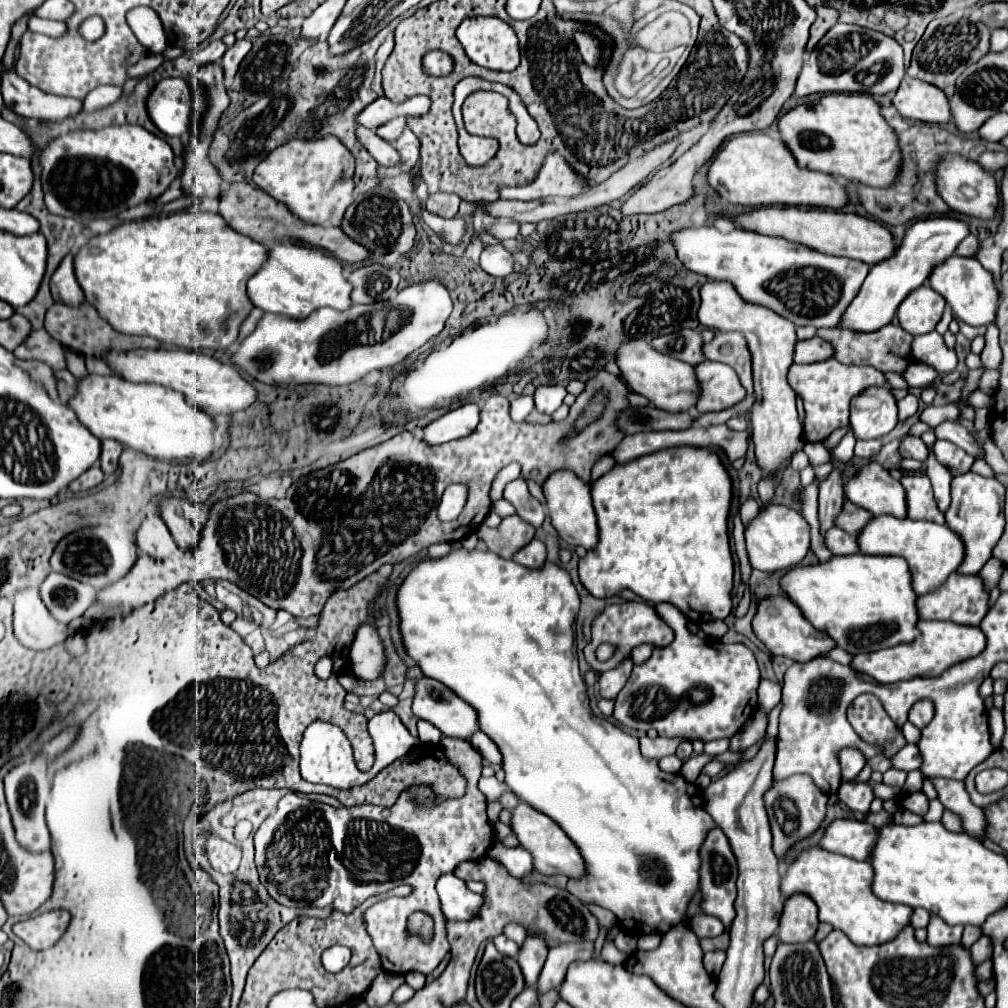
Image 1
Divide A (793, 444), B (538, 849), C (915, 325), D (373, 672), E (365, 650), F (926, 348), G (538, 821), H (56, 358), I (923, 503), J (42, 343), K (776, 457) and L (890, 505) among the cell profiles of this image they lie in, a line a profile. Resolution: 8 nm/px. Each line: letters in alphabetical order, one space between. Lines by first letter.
A K
B G
C
D E
F
H J
I
L

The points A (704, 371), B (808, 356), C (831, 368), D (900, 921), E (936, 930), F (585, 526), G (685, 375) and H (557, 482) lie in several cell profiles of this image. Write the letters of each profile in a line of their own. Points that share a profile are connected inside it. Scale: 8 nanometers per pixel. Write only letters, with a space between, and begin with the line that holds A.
A
B
C
D
E
F H
G

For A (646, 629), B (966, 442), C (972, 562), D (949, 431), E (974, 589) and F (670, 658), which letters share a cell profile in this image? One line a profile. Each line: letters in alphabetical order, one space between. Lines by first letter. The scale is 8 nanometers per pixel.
A
B D
C
E
F

